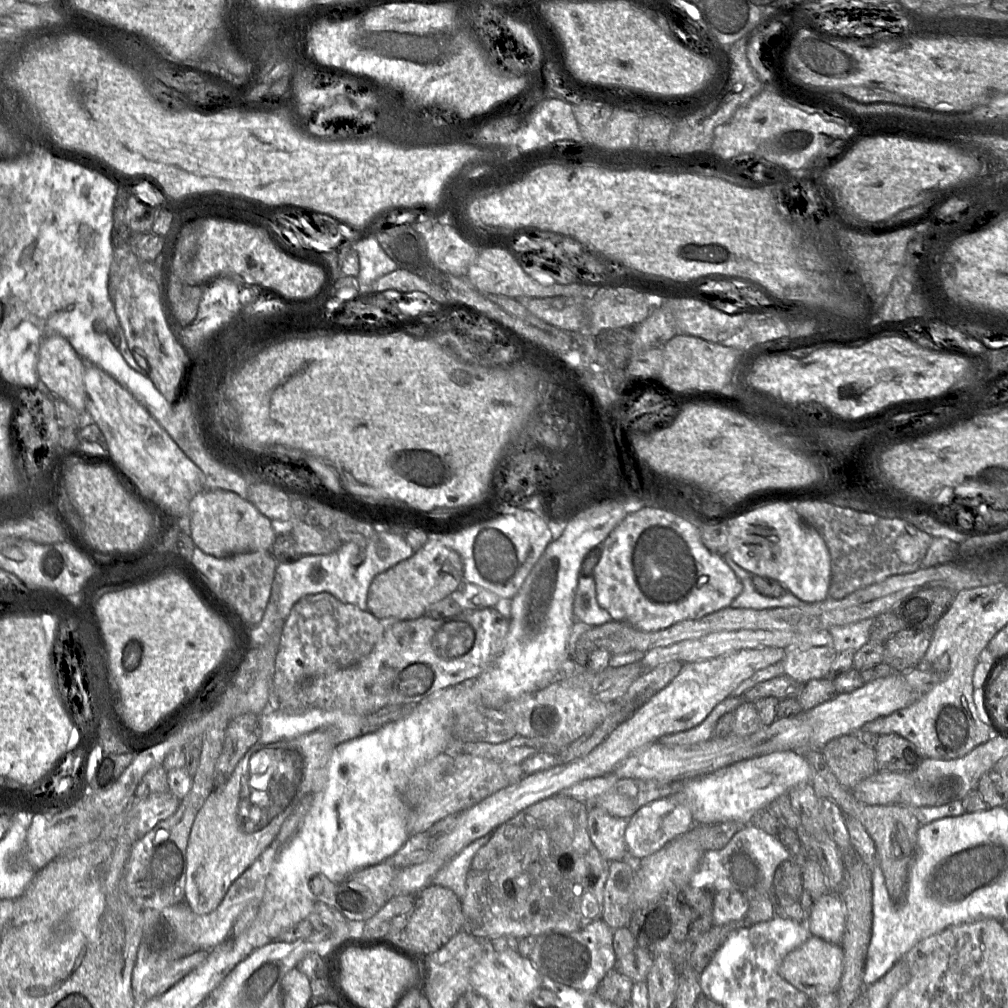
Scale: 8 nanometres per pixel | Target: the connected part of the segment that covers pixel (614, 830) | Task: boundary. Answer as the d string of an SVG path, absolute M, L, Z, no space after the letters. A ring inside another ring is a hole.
M588 807L587 831L603 859L611 862L628 857L624 837L627 823L627 819L612 816L601 808Z

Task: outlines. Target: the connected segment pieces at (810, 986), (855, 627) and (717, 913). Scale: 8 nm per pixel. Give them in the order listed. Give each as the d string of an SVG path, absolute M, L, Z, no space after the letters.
M811 935L802 945L788 953L781 962L780 976L810 999L837 992L844 969L844 952L841 945L832 944Z
M874 618L864 619L852 624L836 626L829 629L832 638L832 647L841 653L845 650L859 650L870 640L870 630Z
M722 890L715 893L713 900L713 925L725 925L746 918L748 899L740 892Z

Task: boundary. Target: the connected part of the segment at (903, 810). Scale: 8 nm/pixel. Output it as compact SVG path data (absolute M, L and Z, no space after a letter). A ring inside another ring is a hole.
M845 787L839 793L832 793L832 798L846 816L857 819L866 828L876 847L878 861L885 876L891 898L900 902L905 894L909 868L917 853L917 832L921 824L914 815L914 809L907 805L869 805L860 802Z

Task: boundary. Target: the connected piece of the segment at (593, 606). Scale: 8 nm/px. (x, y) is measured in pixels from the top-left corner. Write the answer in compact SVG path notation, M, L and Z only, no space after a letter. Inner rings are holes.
M593 576L579 577L573 602L573 615L575 621L590 626L600 626L612 621L610 614L597 602Z

